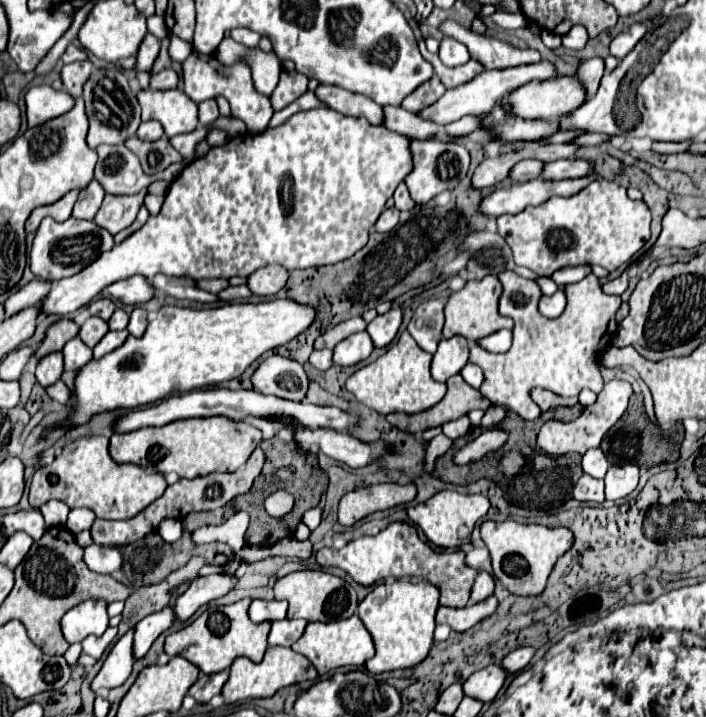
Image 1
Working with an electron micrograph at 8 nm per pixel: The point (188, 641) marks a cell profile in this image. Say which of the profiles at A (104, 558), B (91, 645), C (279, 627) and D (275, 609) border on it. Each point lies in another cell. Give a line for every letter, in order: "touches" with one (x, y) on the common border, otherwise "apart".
A: apart
B: apart
C: touches (267, 634)
D: touches (251, 619)

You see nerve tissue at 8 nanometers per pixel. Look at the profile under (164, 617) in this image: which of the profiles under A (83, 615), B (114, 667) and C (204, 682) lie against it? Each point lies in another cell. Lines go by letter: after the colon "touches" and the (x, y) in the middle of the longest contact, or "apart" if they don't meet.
A: apart
B: touches (132, 645)
C: apart

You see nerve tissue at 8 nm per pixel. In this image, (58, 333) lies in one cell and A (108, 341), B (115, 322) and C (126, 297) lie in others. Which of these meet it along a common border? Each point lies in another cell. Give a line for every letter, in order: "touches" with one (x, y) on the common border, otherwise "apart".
A: apart
B: apart
C: apart

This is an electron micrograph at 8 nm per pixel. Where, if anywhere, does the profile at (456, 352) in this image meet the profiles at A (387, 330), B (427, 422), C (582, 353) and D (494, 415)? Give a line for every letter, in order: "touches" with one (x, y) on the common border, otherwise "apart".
A: apart
B: touches (451, 376)
C: touches (468, 351)
D: apart

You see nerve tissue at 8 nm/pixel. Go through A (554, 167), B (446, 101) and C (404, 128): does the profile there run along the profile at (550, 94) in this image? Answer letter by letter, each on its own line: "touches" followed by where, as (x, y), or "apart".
A: apart
B: touches (526, 83)
C: apart

